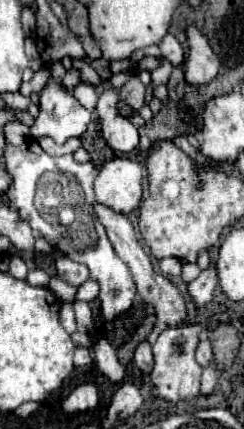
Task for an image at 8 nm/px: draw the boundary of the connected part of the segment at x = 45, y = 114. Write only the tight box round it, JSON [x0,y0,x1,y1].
[30,79,92,143]

